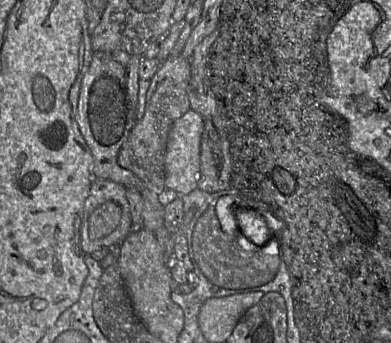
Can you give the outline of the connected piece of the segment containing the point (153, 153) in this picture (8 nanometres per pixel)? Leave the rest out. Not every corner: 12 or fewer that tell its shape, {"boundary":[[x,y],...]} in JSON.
{"boundary":[[170,56],[150,80],[143,118],[118,154],[142,181],[143,228],[165,222],[165,154],[191,109],[191,59]]}

